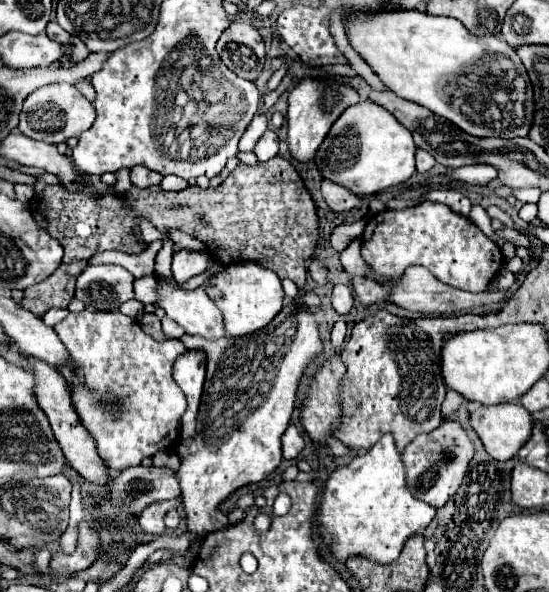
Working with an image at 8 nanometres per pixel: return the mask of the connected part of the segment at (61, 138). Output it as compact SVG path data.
M54 83L54 85L46 85L32 91L24 99L18 129L30 139L40 139L40 141L58 145L68 141L70 137L80 137L84 131L92 127L94 119L96 119L94 105L74 85Z

